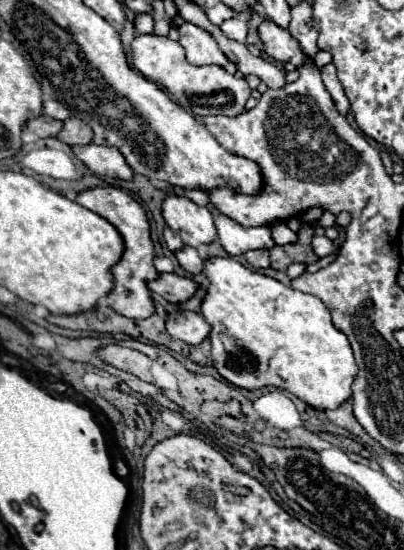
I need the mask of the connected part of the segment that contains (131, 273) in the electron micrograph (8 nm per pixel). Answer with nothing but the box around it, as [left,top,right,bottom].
[76,185,158,319]

